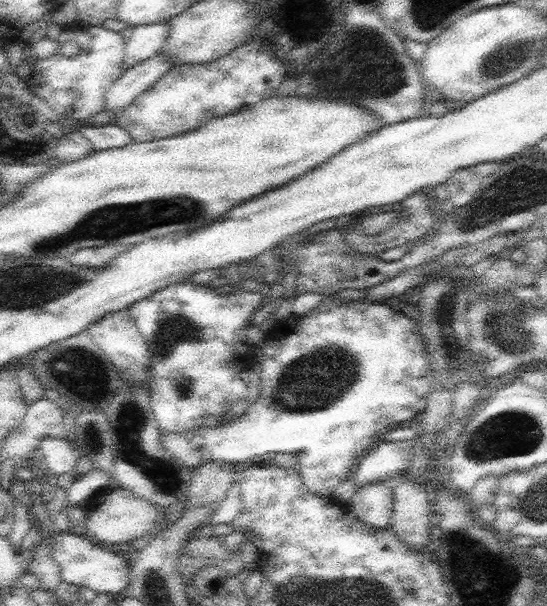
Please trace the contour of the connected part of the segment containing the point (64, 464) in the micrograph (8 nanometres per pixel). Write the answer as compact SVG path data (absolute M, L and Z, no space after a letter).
M45 438L39 444L38 450L42 452L43 458L45 458L45 462L49 468L48 473L56 475L65 472L74 474L75 467L82 456L82 452L74 448L70 442L59 438Z

